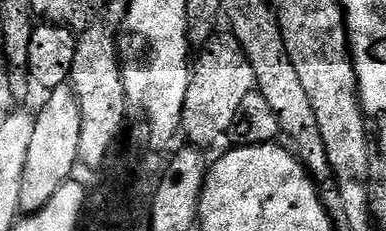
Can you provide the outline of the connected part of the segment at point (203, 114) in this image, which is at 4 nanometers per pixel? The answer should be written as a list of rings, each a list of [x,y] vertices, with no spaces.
[[[216,34],[211,37],[208,44],[202,45],[199,61],[194,61],[191,70],[191,81],[189,90],[185,90],[185,106],[183,107],[183,122],[181,125],[182,135],[187,135],[186,143],[200,150],[207,150],[210,144],[215,144],[226,137],[229,130],[229,122],[237,114],[241,101],[245,94],[256,91],[255,79],[253,78],[253,66],[249,66],[249,58],[243,52],[239,39],[233,34]]]

